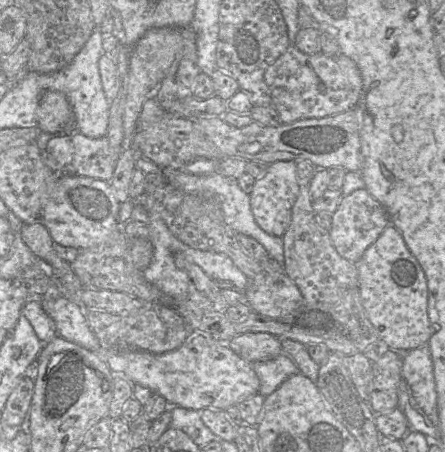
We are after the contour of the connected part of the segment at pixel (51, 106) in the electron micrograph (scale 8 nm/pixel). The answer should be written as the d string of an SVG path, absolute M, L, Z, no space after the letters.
M46 91L36 110L37 127L48 135L75 131L75 116L66 95L60 91Z

